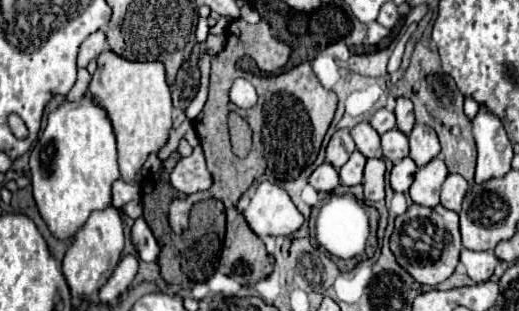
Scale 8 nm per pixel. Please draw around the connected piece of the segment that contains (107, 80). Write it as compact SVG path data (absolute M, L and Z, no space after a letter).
M110 49L98 57L98 69L92 75L90 93L106 109L118 139L118 165L122 179L134 183L146 157L158 153L172 131L172 97L166 83L166 71L160 61L128 61Z

